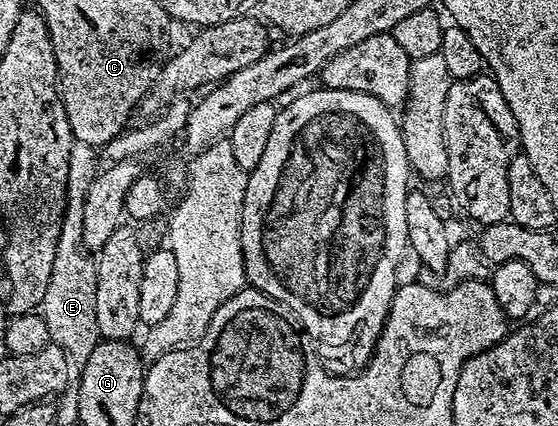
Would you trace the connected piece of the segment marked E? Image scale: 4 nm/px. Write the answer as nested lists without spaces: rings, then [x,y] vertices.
[[[68,197],[60,224],[53,271],[50,274],[49,287],[41,305],[41,315],[49,329],[52,343],[61,346],[77,364],[87,361],[89,354],[101,342],[97,330],[96,312],[96,270],[98,265],[83,247],[83,224],[83,197]]]

